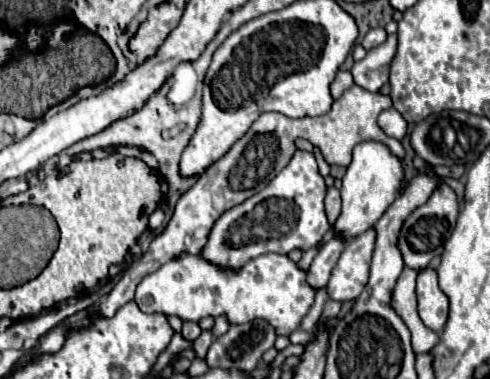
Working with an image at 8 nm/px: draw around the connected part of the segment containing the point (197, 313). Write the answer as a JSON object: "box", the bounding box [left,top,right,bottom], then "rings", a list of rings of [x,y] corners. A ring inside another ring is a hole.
{"box":[136,253,316,337],"rings":[[[180,253],[158,271],[146,275],[136,287],[136,305],[144,313],[176,315],[182,321],[200,323],[200,319],[212,315],[224,315],[230,325],[250,323],[254,319],[268,321],[276,335],[290,337],[300,329],[302,319],[314,305],[316,289],[308,283],[308,271],[300,269],[288,255],[266,253],[250,259],[240,269],[222,269],[206,261],[200,253]]]}

